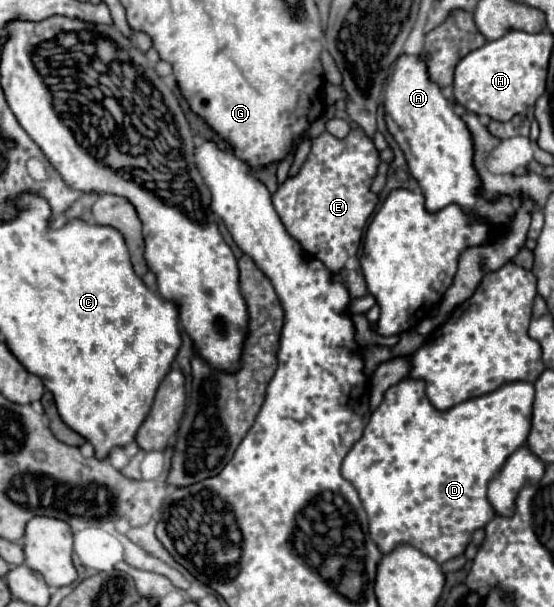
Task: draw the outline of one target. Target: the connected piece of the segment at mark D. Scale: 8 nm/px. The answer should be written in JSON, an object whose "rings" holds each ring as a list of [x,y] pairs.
{"rings":[[[405,377],[387,389],[363,437],[351,447],[341,465],[341,475],[357,489],[369,517],[369,533],[383,553],[389,553],[399,543],[409,543],[437,563],[463,555],[473,531],[495,517],[487,501],[487,485],[507,457],[525,443],[531,429],[533,395],[531,383],[515,381],[489,395],[463,401],[449,411],[439,411],[429,403],[423,379]]]}

